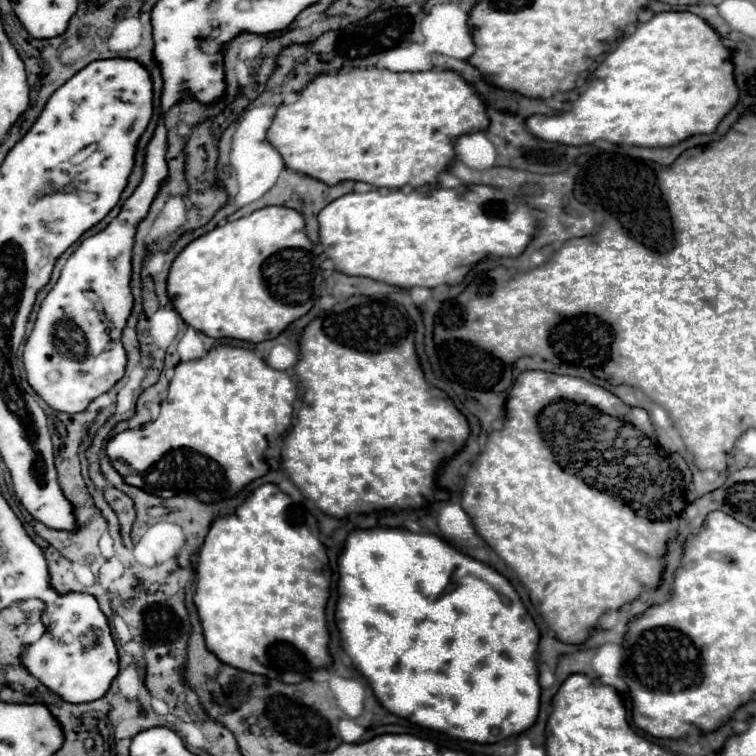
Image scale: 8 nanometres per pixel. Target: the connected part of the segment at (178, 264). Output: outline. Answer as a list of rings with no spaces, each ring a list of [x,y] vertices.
[[[268,206],[200,236],[174,260],[168,276],[168,294],[182,320],[210,338],[253,343],[276,338],[314,306],[314,254],[306,236],[304,216],[286,206]]]

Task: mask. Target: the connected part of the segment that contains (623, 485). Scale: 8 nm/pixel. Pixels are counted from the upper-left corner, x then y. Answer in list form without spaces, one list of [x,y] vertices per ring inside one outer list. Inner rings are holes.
[[[528,370],[516,378],[508,394],[504,428],[488,434],[484,452],[478,456],[478,460],[466,474],[462,508],[472,518],[476,532],[506,562],[506,566],[516,572],[520,582],[528,588],[534,608],[542,614],[542,618],[558,634],[558,638],[568,644],[582,644],[598,628],[598,622],[606,612],[620,610],[622,606],[634,602],[642,592],[658,588],[662,580],[662,572],[664,572],[664,556],[668,550],[668,542],[678,534],[678,524],[680,524],[678,520],[688,504],[686,492],[684,492],[684,484],[688,482],[692,482],[692,470],[688,462],[680,454],[668,454],[668,456],[660,454],[654,426],[644,408],[624,406],[620,398],[616,398],[608,390],[594,386],[582,378]]]

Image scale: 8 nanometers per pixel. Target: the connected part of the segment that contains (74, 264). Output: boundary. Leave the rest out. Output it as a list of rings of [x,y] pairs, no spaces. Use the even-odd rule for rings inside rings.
[[[160,120],[146,148],[144,178],[124,202],[122,212],[106,230],[86,238],[62,268],[60,280],[42,300],[38,320],[24,346],[24,368],[28,384],[54,410],[78,414],[100,394],[108,392],[126,368],[126,350],[120,342],[122,330],[132,314],[132,246],[138,224],[148,216],[150,204],[168,178],[166,150],[168,134]]]

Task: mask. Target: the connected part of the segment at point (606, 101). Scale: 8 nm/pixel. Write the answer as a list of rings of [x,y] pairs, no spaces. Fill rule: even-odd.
[[[660,12],[650,22],[638,24],[634,34],[626,36],[614,52],[606,54],[604,62],[594,72],[594,80],[580,98],[572,102],[568,112],[552,118],[532,116],[526,120],[526,126],[536,138],[568,146],[608,140],[614,144],[664,148],[696,134],[712,134],[738,100],[740,90],[734,80],[732,50],[724,44],[722,36],[704,18],[692,12]]]

